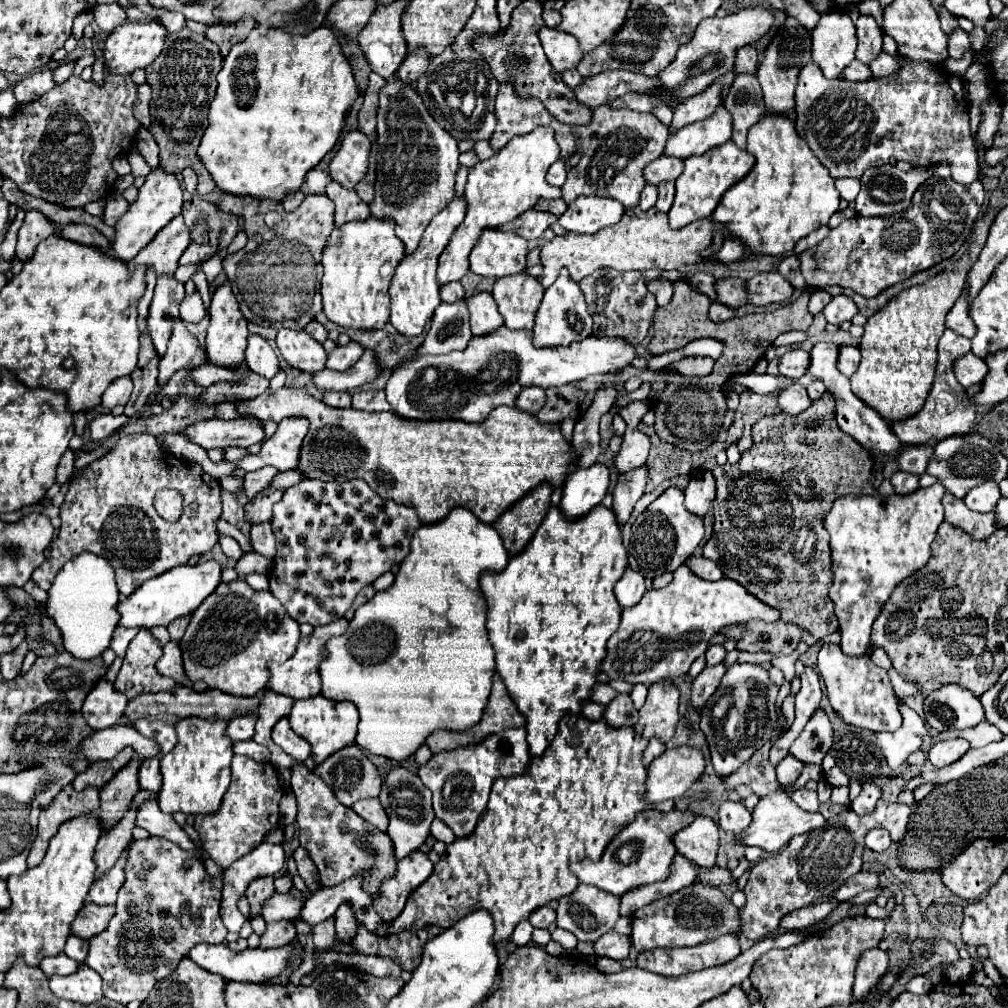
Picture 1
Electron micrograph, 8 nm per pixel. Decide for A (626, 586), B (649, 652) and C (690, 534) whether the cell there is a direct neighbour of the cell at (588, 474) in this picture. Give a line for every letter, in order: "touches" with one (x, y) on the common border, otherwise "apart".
A: apart
B: apart
C: apart

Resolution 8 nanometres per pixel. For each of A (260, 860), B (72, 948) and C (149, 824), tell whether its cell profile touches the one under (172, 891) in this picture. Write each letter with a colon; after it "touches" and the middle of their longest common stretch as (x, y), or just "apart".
A: touches (219, 908)
B: touches (87, 951)
C: touches (177, 844)

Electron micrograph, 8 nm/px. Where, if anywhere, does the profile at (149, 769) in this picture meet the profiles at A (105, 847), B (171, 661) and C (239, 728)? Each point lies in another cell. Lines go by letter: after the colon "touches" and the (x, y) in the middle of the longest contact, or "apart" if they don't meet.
A: touches (148, 791)
B: apart
C: apart

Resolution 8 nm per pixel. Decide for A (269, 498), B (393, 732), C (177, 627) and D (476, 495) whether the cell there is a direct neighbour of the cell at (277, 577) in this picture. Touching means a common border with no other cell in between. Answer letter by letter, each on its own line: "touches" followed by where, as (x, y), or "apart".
A: touches (275, 503)
B: touches (410, 544)
C: apart
D: touches (373, 490)

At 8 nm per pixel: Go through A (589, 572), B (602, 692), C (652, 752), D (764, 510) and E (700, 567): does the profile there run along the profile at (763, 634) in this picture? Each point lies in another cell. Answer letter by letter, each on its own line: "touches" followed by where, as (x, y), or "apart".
A: apart
B: apart
C: apart
D: touches (792, 622)
E: apart

